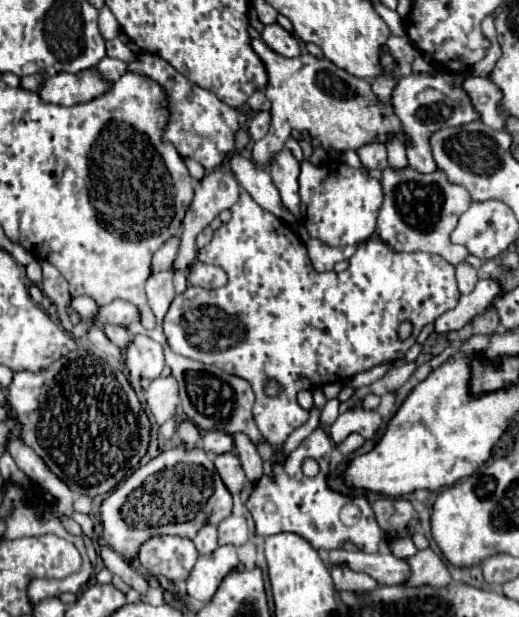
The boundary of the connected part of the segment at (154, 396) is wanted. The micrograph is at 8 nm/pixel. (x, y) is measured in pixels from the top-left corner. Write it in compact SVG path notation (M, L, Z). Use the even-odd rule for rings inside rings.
M157 378L149 384L145 390L145 400L147 406L157 422L157 426L163 426L169 418L175 416L177 404L179 404L179 394L177 394L177 382L175 378Z

